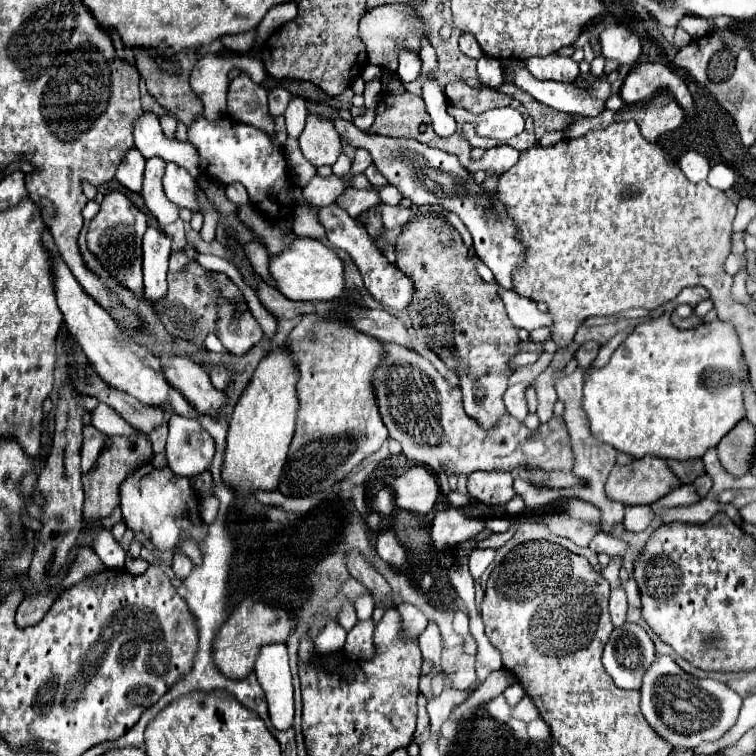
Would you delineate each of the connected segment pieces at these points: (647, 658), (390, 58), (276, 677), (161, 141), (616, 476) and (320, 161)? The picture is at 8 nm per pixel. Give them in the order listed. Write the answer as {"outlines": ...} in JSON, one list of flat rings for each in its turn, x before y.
{"outlines":[[[631,622,615,628,603,648,603,666,607,674,625,690,639,690,641,678,653,660,653,640,641,626]],[[389,4,389,6,377,6,363,14,359,20,359,36,367,50,367,62,385,70,395,72,397,70,397,44,405,44,409,48,419,50,421,36,425,34,425,28,421,20,403,4]],[[283,644,263,646,255,662,255,674,265,690,273,726,287,730,293,724,293,684,287,648]],[[145,112,135,120,133,138,137,150,145,156,159,156,165,162,177,162,187,168,193,176,199,174,199,156,197,150,189,142,175,142,167,138,159,126,159,118,151,112]],[[645,456,627,466,613,466,605,484,605,494,609,500,625,506,639,506,657,502,679,484,681,482,673,476,663,458]],[[313,114,307,116,305,128,299,136,303,156,315,166,335,164,341,154,341,136,337,134,335,126,327,122,327,118,315,118]]]}

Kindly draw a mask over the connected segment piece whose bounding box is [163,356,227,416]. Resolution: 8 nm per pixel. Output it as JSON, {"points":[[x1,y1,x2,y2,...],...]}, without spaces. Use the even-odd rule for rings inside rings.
{"points":[[171,356,163,368,165,378,175,386,199,412,209,416,219,416,221,406,227,402,227,396,221,390,215,390,209,382,207,372,187,356]]}

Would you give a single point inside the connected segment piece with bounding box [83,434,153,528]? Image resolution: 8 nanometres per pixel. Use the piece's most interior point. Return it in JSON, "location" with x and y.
{"location":[121,457]}

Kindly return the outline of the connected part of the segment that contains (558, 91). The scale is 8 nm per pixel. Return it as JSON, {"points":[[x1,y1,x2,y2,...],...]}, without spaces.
{"points":[[503,60,503,68,515,70,515,86,529,92,535,100,541,104,567,114,579,114,579,116,597,116,605,110,603,100,595,100,587,94,587,90,577,88,575,84,555,82,555,80,537,80,525,68,519,60]]}

